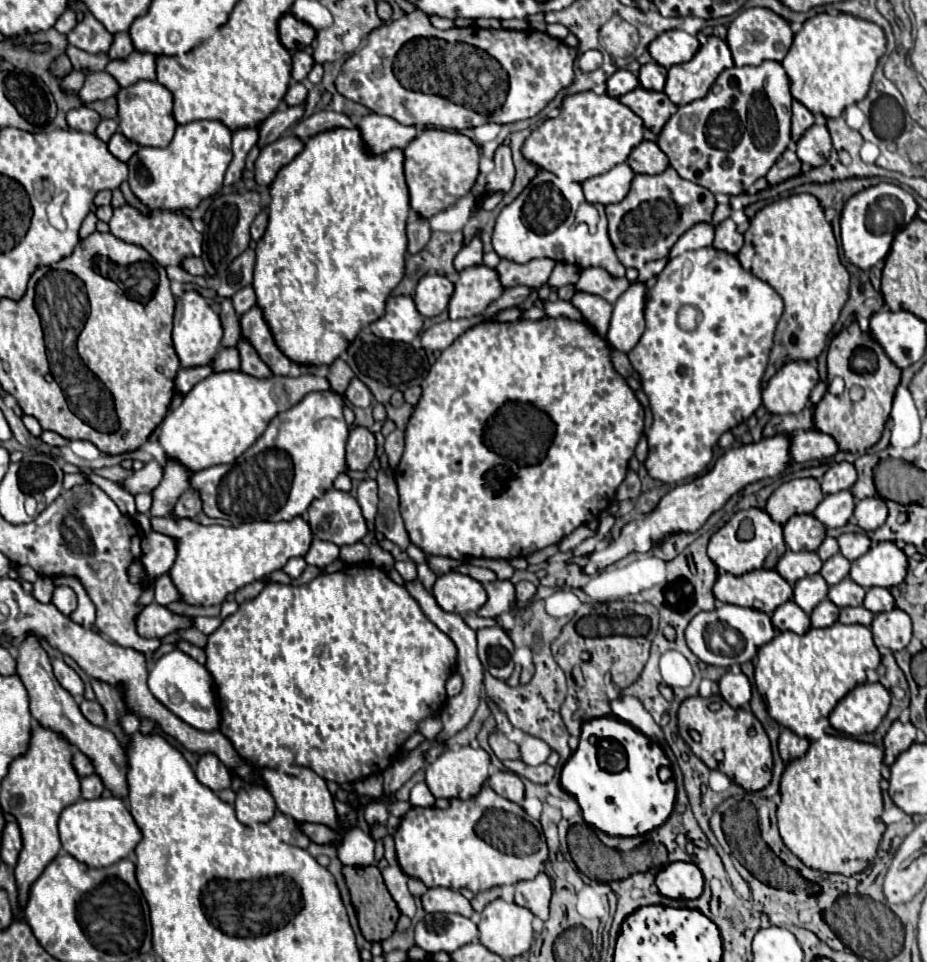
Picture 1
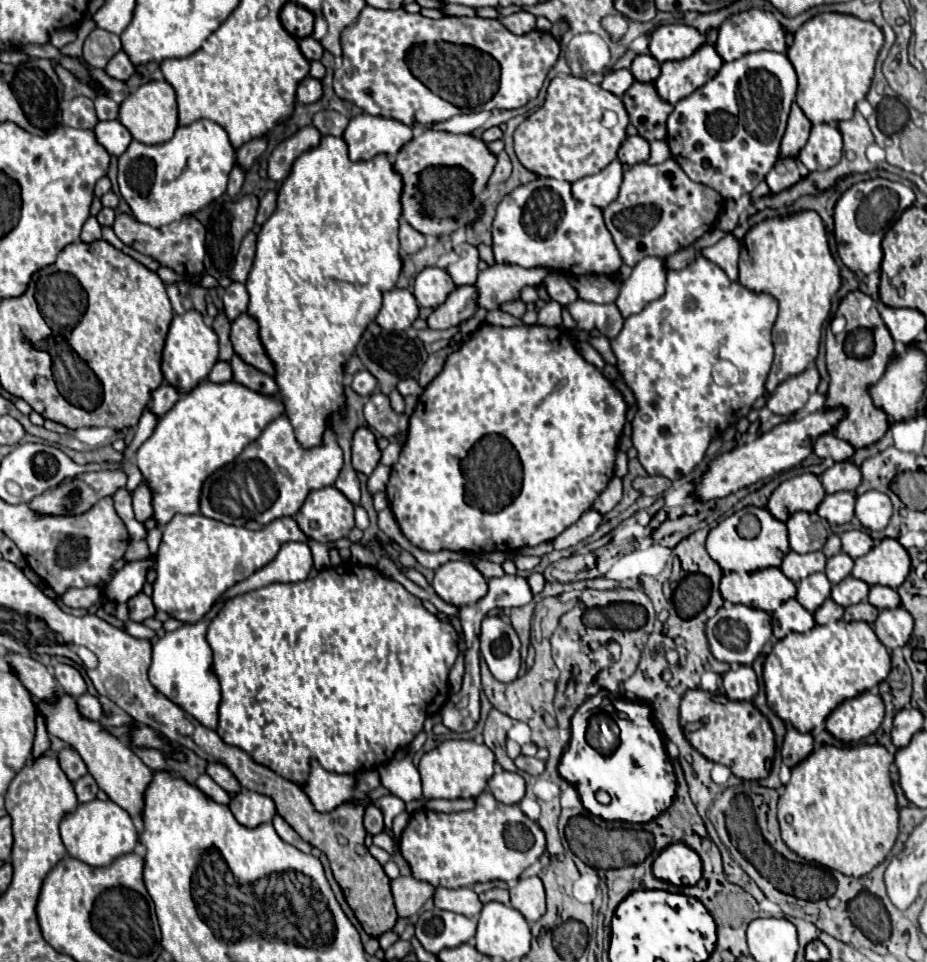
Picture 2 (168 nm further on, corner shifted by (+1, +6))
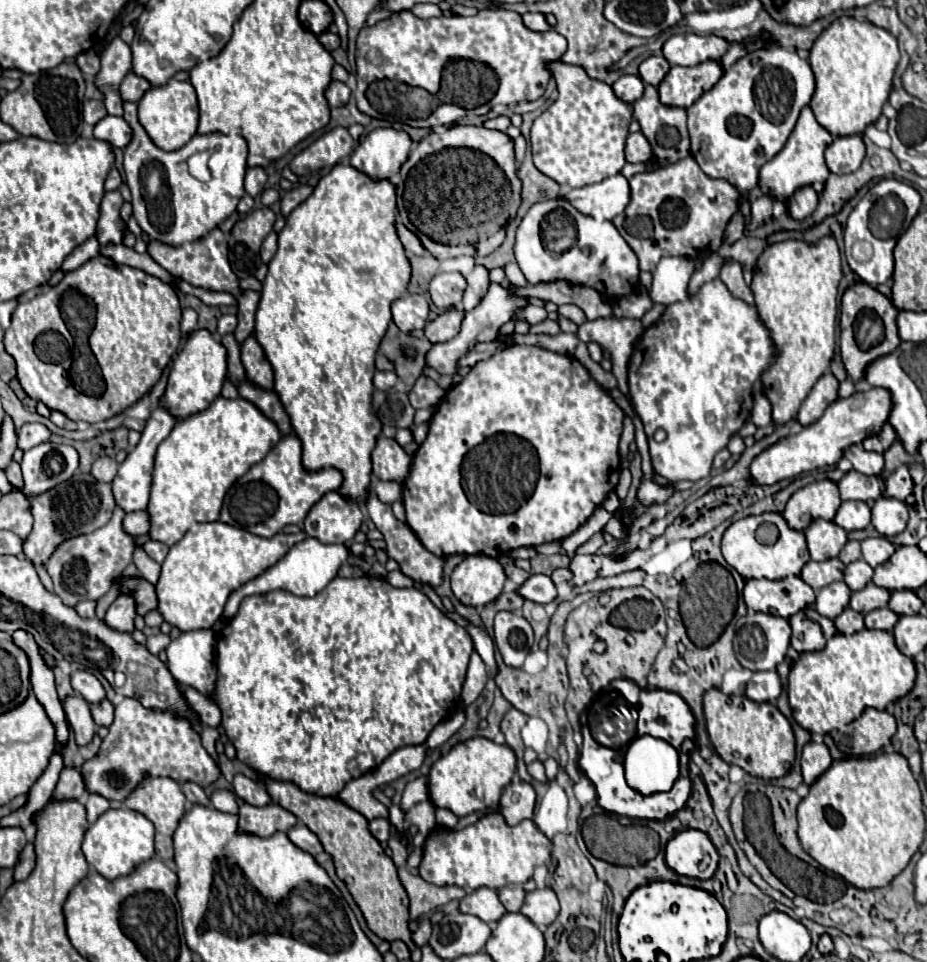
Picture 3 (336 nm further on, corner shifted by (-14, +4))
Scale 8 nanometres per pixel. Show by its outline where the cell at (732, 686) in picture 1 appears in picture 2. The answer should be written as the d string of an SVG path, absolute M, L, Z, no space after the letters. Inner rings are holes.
M736 665L722 675L724 691L732 701L752 701L758 693L756 673L748 665Z

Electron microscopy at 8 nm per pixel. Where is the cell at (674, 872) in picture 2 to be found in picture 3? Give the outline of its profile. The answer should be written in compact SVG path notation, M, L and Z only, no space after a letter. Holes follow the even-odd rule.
M683 829L665 847L667 865L679 875L709 879L719 863L719 855L709 835L699 829Z

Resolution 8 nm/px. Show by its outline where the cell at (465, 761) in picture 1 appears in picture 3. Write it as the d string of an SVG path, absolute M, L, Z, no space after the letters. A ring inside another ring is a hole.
M473 737L457 743L447 755L437 759L429 773L429 799L435 807L451 809L457 817L471 815L475 811L491 809L499 803L499 797L509 785L517 769L515 753L509 745L497 745L485 737Z

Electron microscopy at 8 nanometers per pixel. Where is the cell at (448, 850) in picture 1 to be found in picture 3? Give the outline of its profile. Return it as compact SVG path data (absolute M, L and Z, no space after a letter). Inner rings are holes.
M489 813L477 823L461 831L435 827L423 847L423 863L419 873L433 885L457 885L463 889L479 887L505 887L519 885L531 879L537 865L547 863L551 857L551 841L535 827L533 821L521 821L509 827L499 813Z

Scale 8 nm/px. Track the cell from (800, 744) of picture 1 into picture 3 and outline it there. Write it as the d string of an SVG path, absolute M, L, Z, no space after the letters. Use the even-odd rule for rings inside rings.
M807 743L801 757L801 769L803 769L803 781L807 785L813 785L817 777L821 777L831 765L829 749L823 743Z

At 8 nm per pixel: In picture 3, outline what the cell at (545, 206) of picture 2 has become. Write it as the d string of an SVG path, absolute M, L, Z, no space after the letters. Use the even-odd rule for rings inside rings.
M561 197L543 199L527 211L523 223L517 229L515 259L531 285L561 279L573 285L591 287L609 301L617 299L619 295L629 295L639 281L639 265L635 253L631 247L627 247L627 243L623 243L623 237L615 225L611 221L597 225L591 217L581 215ZM565 237L567 241L571 239L571 245L567 245L565 251L559 251L557 243L565 245Z

